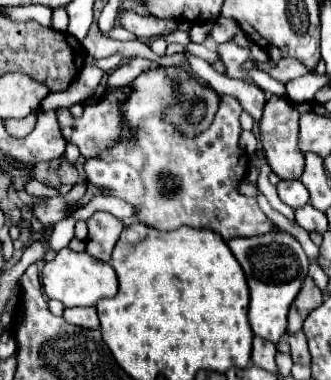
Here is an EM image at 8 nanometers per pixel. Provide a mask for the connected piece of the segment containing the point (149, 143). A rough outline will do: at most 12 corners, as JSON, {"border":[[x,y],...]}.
{"border":[[165,67],[121,103],[137,135],[87,159],[87,183],[159,231],[225,241],[279,231],[237,191],[241,105],[211,127],[163,121]]}

